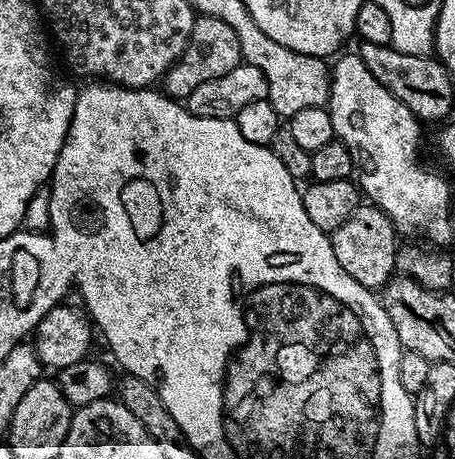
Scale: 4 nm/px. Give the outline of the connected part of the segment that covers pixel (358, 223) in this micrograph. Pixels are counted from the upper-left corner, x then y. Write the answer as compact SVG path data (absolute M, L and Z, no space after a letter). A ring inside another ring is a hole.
M371 204L357 206L350 220L346 220L346 224L342 224L342 228L335 230L330 237L334 256L338 256L338 264L342 264L342 268L346 268L346 272L368 290L379 291L397 273L396 225L389 220L386 212L382 212L377 206Z

